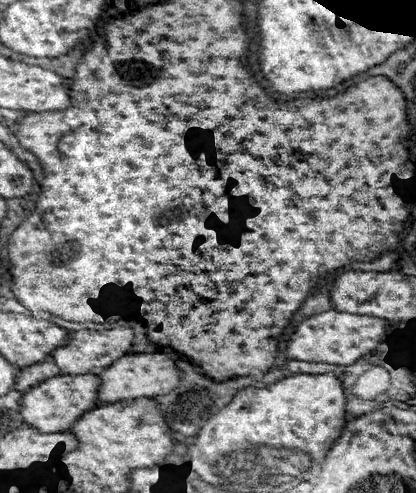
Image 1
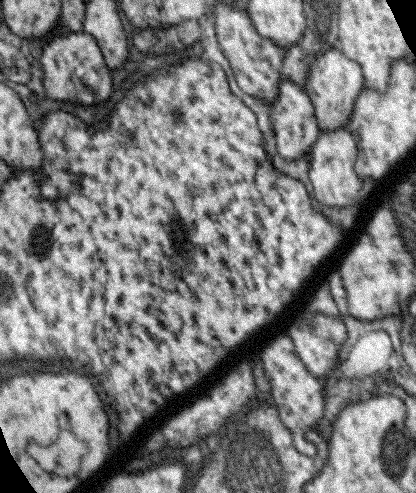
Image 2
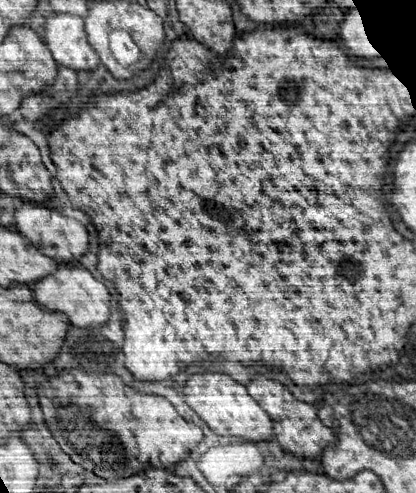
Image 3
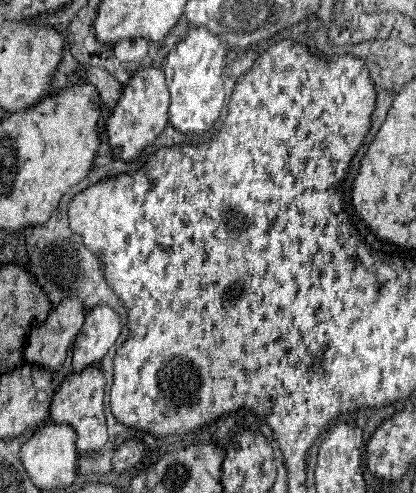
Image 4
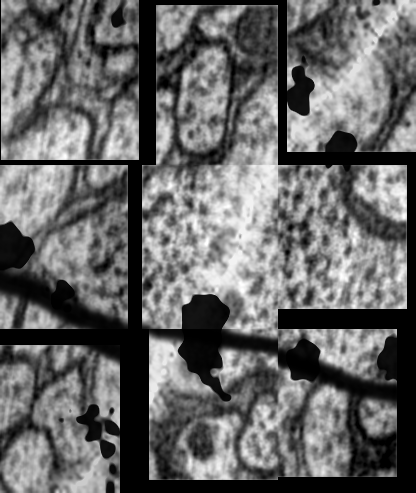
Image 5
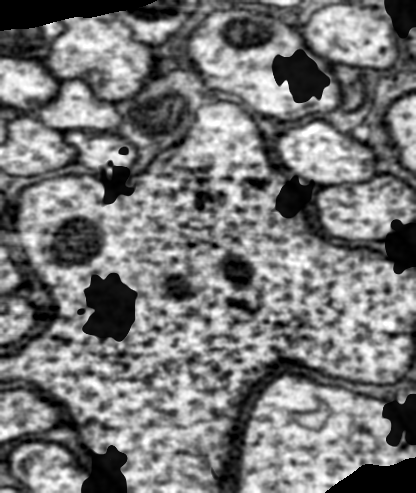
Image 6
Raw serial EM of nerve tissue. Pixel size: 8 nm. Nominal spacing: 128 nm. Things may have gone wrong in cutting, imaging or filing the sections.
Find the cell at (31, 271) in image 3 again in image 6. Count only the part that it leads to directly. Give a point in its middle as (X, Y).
(20, 84)

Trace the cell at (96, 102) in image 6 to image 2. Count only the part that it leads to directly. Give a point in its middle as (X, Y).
(335, 183)

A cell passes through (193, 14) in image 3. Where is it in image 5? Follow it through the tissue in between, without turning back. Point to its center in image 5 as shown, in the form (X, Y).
(329, 453)

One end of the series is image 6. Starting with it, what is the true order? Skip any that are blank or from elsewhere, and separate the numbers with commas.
6, 4, 5, 1, 2, 3

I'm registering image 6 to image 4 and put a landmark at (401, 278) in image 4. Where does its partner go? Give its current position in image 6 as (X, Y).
(207, 442)

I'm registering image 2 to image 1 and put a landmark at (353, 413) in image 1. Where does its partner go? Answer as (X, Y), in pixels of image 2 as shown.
(397, 320)

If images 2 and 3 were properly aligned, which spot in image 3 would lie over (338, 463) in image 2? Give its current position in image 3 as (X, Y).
(332, 491)

